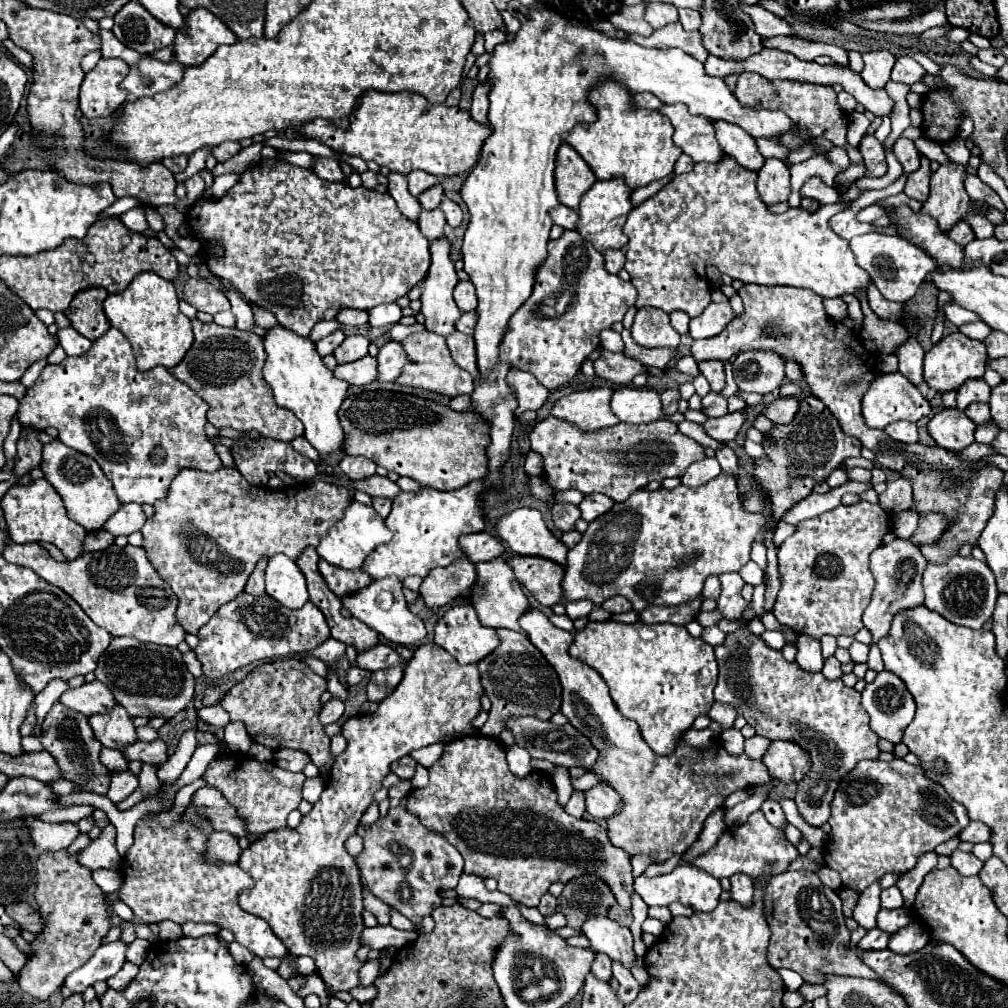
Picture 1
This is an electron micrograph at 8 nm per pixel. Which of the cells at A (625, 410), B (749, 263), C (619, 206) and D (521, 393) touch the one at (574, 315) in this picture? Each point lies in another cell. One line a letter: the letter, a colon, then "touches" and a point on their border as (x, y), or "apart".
A: apart
B: touches (635, 290)
C: touches (589, 242)
D: touches (532, 375)

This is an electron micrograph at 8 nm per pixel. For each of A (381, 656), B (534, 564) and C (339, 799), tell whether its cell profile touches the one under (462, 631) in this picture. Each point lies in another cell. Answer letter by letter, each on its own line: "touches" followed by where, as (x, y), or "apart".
A: apart
B: apart
C: touches (451, 655)

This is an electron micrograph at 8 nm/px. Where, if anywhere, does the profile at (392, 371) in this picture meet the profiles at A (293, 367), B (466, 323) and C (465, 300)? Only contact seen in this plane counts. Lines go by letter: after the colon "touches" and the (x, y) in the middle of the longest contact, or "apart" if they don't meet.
A: apart
B: apart
C: apart

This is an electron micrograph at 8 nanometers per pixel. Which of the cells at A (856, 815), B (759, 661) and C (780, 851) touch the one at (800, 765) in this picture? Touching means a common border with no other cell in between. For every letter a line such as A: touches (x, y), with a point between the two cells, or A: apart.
A: apart
B: touches (802, 749)
C: apart

